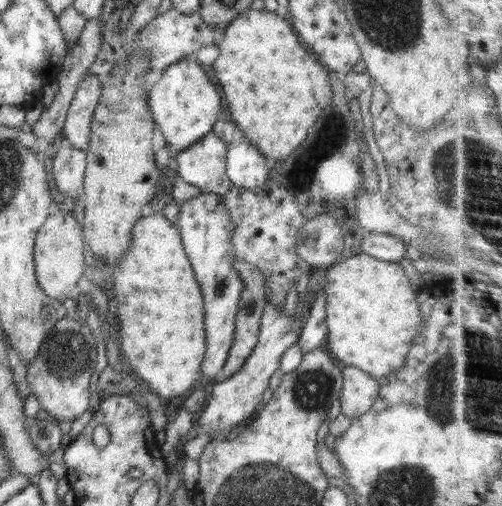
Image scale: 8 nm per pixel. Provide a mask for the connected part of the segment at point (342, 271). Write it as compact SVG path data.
M365 253L341 258L327 268L324 286L327 338L324 344L333 358L342 366L361 369L375 379L382 379L401 366L411 343L417 338L424 323L419 311L417 294L403 273L399 262L384 261Z

